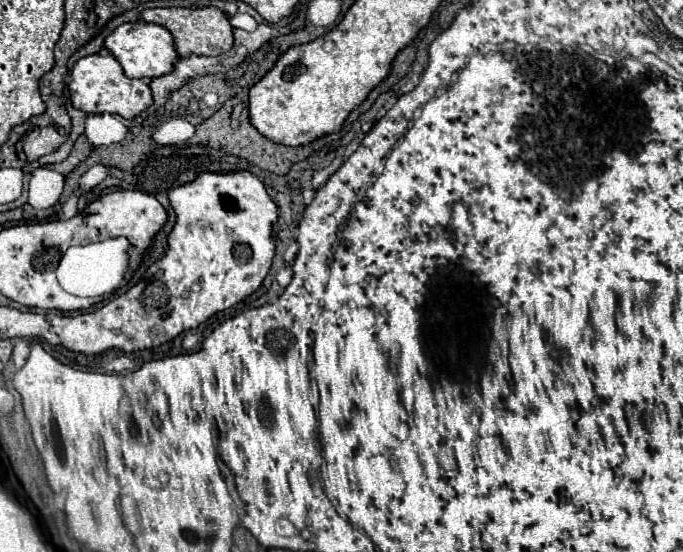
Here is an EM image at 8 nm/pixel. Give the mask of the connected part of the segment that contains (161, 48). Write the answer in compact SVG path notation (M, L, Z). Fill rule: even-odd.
M143 20L121 24L115 32L107 36L105 48L119 60L129 78L159 78L171 74L179 60L173 34L159 24L147 24Z

